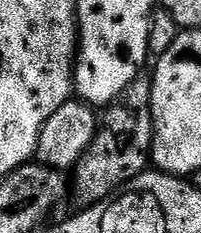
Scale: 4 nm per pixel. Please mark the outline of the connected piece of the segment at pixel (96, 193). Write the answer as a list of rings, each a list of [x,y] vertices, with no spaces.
[[[139,79],[132,82],[115,99],[114,104],[101,114],[90,149],[84,151],[72,170],[72,197],[74,193],[78,207],[97,205],[99,201],[113,198],[123,185],[136,180],[141,173],[151,168],[154,147],[151,103],[150,81]]]

